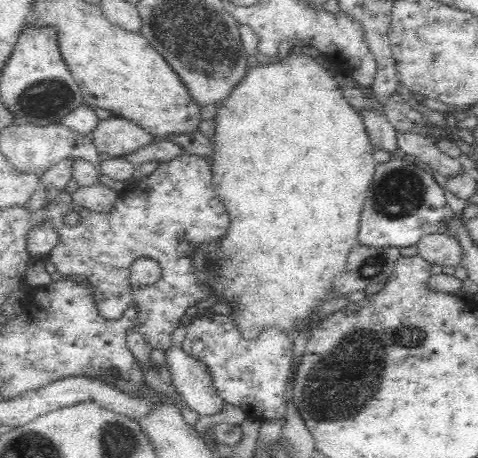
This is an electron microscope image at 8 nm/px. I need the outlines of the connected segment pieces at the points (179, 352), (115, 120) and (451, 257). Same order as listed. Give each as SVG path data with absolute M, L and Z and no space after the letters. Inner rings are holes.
M170 345L164 352L172 384L189 409L202 417L221 414L225 401L212 383L208 366L188 355L180 346Z
M111 114L106 120L100 119L98 126L93 130L93 143L98 147L103 157L120 157L127 155L133 150L138 150L153 141L153 137L142 127L127 118Z
M436 233L420 238L416 244L417 255L432 264L439 264L450 271L462 262L462 246L446 233Z

